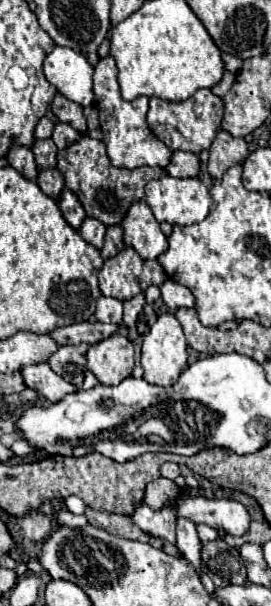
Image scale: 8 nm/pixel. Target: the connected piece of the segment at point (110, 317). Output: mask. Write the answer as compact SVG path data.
M102 296L102 298L98 300L98 306L96 306L96 318L98 318L100 322L120 324L120 322L122 322L122 302L116 300L116 298Z

